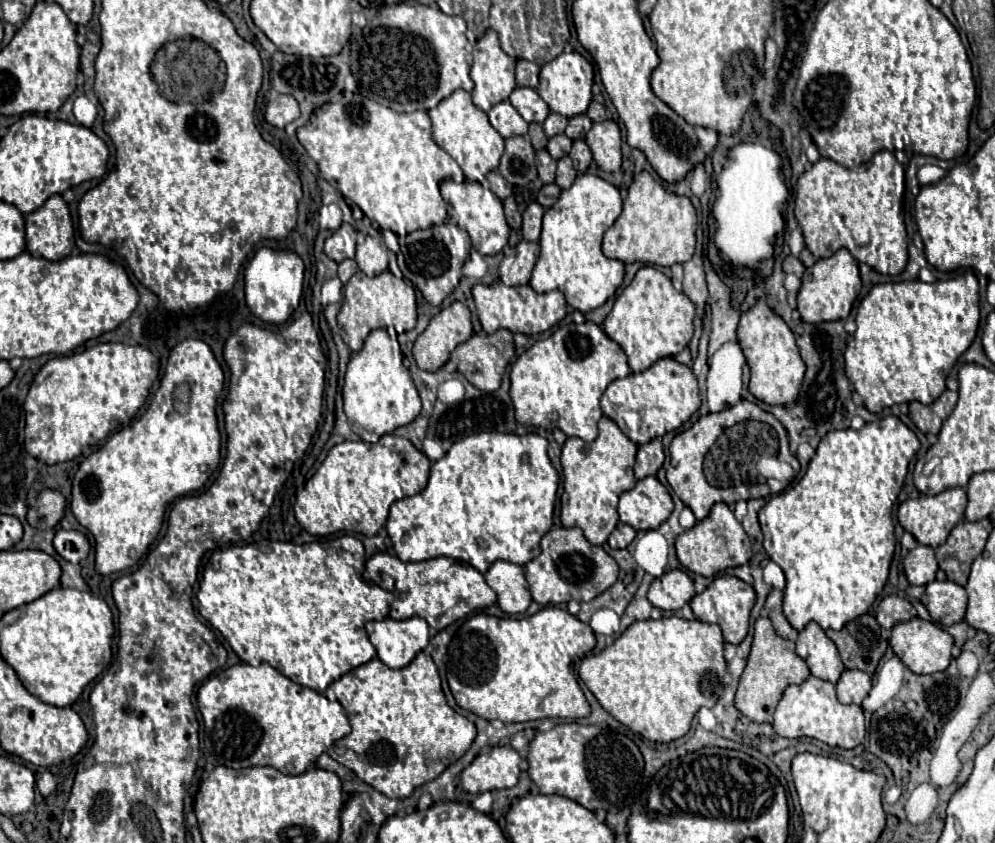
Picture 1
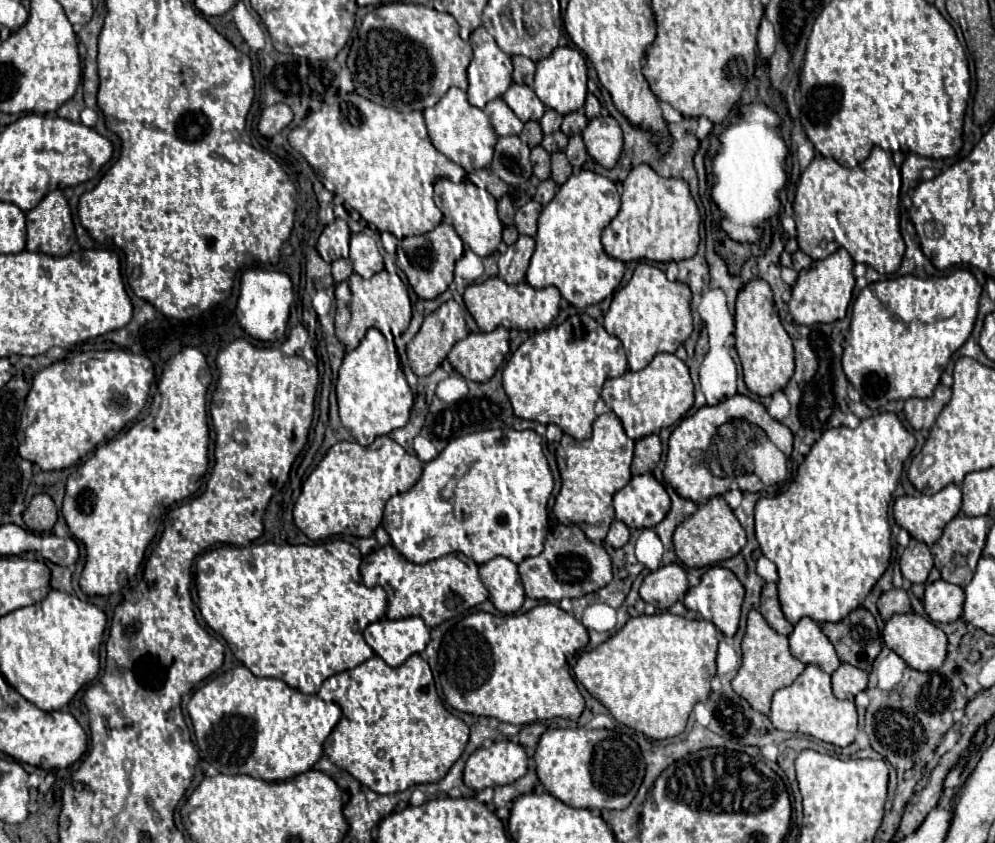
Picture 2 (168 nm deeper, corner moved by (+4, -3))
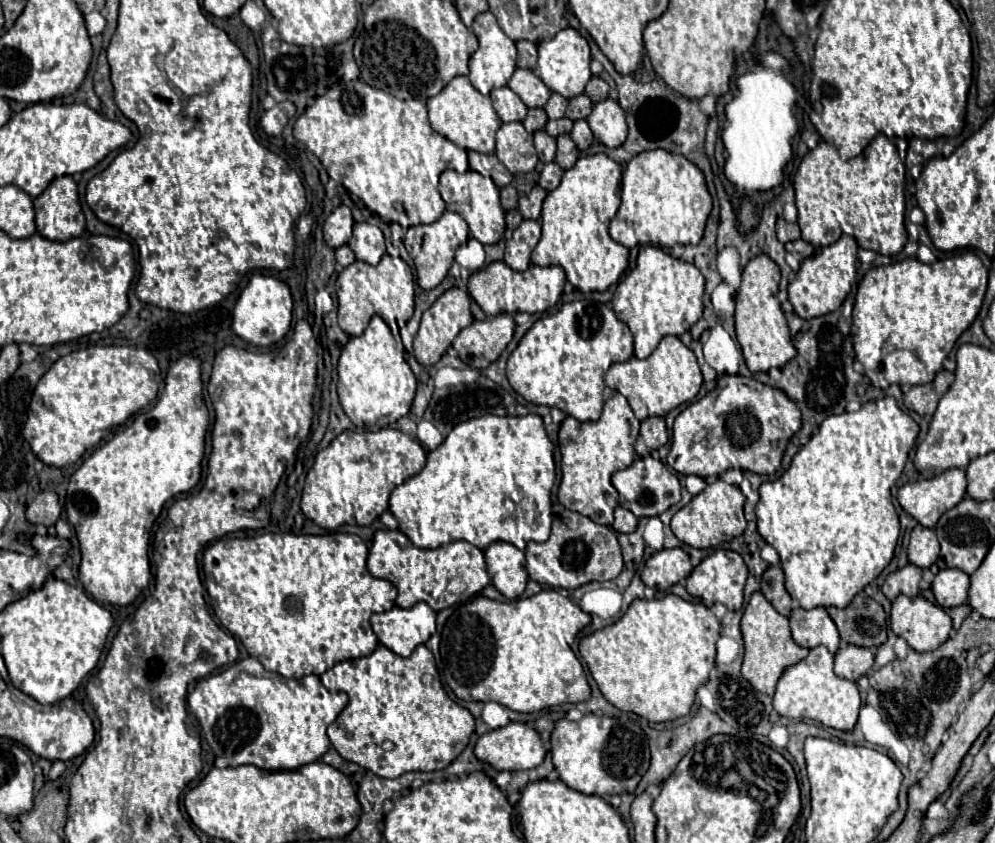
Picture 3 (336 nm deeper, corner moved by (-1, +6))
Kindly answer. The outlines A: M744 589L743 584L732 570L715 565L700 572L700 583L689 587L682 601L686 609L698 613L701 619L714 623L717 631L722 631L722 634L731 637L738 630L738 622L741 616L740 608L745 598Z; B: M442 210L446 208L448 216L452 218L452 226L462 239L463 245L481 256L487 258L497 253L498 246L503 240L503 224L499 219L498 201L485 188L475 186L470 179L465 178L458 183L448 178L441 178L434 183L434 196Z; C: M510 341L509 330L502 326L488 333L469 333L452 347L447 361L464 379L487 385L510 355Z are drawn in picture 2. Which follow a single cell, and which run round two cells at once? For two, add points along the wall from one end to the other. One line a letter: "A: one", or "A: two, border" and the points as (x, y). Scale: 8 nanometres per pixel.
A: one
B: one
C: one

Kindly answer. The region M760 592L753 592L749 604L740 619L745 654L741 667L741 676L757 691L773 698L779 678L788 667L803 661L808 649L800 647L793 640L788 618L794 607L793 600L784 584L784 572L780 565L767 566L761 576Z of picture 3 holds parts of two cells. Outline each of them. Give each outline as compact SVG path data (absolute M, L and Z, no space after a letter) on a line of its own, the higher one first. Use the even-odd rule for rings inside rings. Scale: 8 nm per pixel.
M780 565L767 566L765 573L761 576L760 585L760 593L763 593L767 601L775 607L780 615L789 618L794 603L785 590L783 568Z
M753 592L749 604L740 619L740 628L743 637L745 654L741 667L741 676L757 691L773 698L779 678L788 667L803 661L808 649L800 647L793 640L788 617L783 617L775 607L767 601L763 593Z

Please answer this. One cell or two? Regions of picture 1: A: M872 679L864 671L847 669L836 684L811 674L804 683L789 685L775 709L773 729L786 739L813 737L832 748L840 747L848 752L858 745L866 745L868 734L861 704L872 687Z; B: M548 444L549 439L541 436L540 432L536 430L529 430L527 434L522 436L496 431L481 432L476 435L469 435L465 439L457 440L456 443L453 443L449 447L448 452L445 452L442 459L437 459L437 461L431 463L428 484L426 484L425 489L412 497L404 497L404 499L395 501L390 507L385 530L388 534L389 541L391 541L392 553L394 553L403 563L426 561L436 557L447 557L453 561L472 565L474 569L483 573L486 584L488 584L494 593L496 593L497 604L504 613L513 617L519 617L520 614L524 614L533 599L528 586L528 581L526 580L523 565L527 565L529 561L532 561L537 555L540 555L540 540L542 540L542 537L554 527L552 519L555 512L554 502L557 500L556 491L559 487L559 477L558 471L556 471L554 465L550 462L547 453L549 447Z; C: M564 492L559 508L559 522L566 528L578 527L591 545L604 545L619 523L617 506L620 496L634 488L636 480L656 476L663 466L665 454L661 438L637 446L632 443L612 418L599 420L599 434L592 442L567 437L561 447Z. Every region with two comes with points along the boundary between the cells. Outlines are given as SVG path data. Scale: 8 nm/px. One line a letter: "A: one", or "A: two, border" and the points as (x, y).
A: two, border (835, 684), (836, 697), (841, 702), (860, 705)
B: two, border (522, 566), (508, 560), (497, 560), (483, 574)
C: two, border (638, 446), (632, 467), (633, 475), (636, 479)

